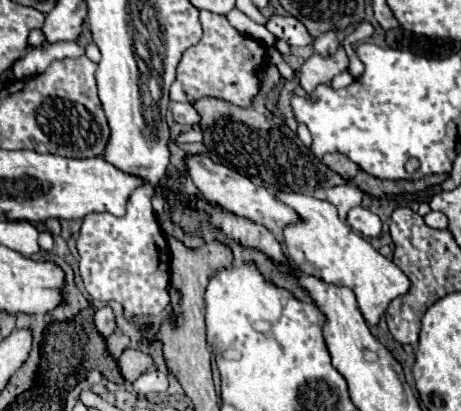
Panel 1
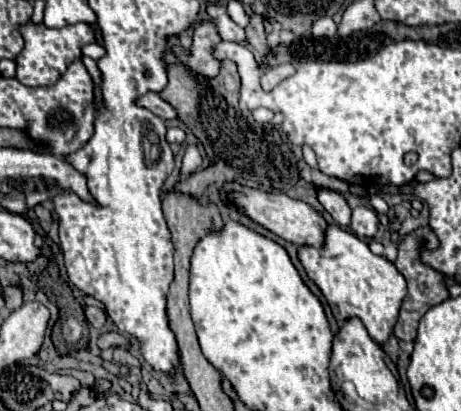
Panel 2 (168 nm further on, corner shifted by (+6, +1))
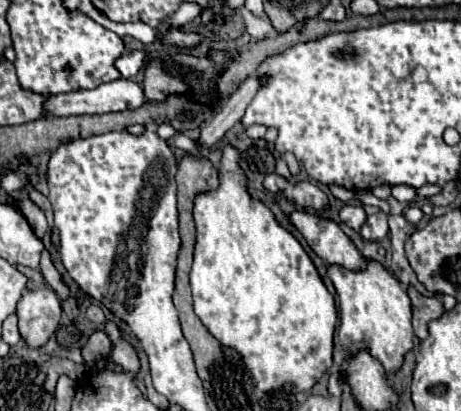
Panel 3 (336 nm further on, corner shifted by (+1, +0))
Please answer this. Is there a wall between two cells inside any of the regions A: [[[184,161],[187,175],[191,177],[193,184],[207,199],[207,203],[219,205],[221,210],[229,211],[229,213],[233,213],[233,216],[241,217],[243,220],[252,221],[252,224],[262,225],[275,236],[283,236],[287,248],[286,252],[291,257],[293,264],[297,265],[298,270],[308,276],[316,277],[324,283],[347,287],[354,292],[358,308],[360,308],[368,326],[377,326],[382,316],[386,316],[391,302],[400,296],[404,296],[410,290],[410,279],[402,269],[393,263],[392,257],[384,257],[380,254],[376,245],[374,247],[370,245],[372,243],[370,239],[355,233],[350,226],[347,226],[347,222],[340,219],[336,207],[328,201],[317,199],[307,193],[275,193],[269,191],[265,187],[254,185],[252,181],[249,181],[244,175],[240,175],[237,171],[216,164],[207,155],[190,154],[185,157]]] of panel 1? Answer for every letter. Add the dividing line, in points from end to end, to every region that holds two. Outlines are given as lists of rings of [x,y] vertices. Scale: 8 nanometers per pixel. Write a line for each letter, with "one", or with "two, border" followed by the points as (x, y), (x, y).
A: two, border (276, 193), (297, 214), (298, 218), (297, 222), (290, 224), (282, 232), (283, 235)

